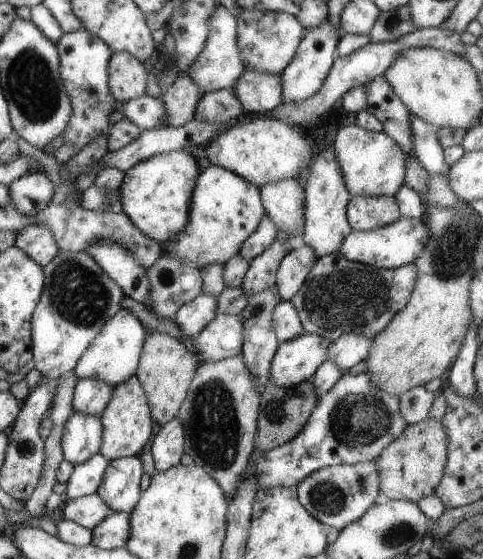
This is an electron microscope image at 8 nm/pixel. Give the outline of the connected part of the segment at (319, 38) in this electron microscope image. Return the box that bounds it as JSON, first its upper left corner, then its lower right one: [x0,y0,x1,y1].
[282,17,341,104]

